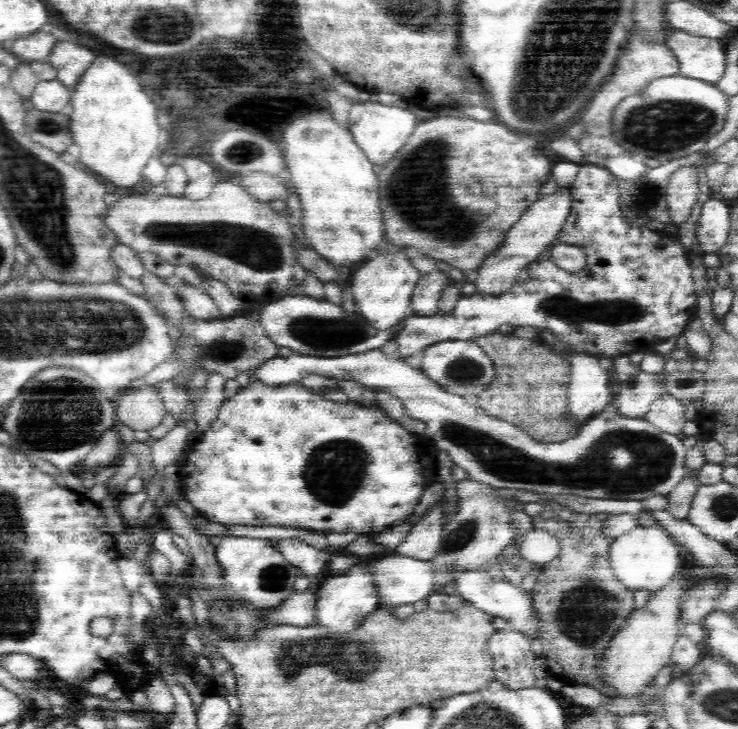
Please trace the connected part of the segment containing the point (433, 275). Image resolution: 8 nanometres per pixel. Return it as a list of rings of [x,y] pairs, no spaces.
[[[440,270],[422,274],[411,298],[411,313],[434,315],[442,293],[452,282],[453,280]]]

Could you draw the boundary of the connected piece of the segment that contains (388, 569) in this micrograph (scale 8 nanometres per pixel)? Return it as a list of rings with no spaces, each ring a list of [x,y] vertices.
[[[390,554],[390,556],[379,557],[378,560],[366,563],[372,569],[374,585],[378,587],[378,602],[380,606],[386,606],[393,610],[395,606],[412,604],[418,600],[426,599],[430,594],[438,591],[434,577],[434,561],[420,560],[408,555]]]

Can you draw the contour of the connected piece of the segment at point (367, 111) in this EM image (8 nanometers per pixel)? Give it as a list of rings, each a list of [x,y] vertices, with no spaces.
[[[365,101],[354,103],[344,123],[353,134],[354,140],[364,151],[372,164],[382,166],[392,160],[395,154],[406,144],[412,136],[414,127],[417,125],[416,117],[412,110],[399,106],[391,106],[380,102]]]

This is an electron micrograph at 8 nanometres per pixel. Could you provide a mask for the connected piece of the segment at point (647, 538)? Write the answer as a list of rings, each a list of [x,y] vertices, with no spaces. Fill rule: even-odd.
[[[638,525],[611,542],[609,561],[620,582],[632,590],[648,590],[650,594],[669,584],[670,579],[681,568],[680,551],[675,539],[662,527],[642,527]]]

